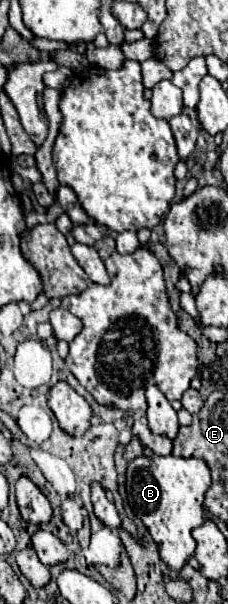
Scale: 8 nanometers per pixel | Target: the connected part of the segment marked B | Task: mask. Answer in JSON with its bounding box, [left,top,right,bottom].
[127,455,211,571]

